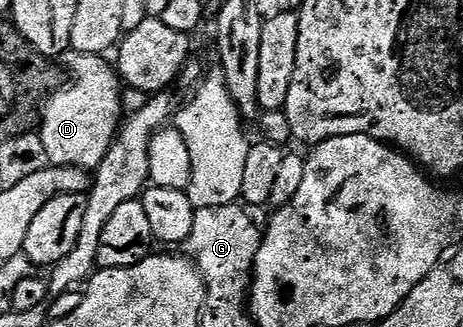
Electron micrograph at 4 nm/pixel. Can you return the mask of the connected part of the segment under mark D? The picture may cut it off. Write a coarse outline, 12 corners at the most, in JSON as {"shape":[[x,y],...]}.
{"shape":[[71,52],[73,83],[45,102],[51,166],[94,171],[119,130],[124,87],[101,54]]}

